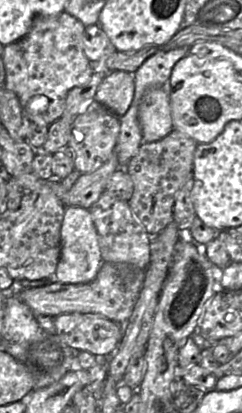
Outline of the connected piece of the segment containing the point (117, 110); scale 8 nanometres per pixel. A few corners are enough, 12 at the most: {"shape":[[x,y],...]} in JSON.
{"shape":[[112,70],[94,99],[120,117],[129,109],[134,73]]}

